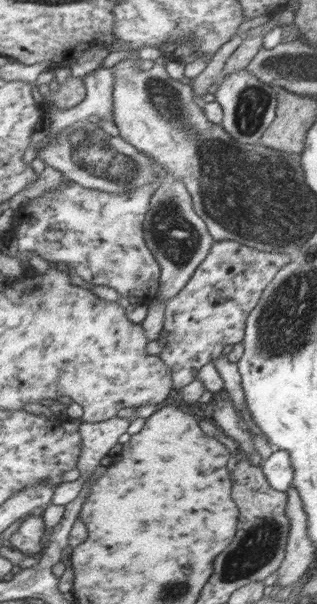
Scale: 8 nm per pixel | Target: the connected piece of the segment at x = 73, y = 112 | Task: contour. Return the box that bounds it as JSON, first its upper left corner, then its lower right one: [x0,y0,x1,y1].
[50,67,116,134]

